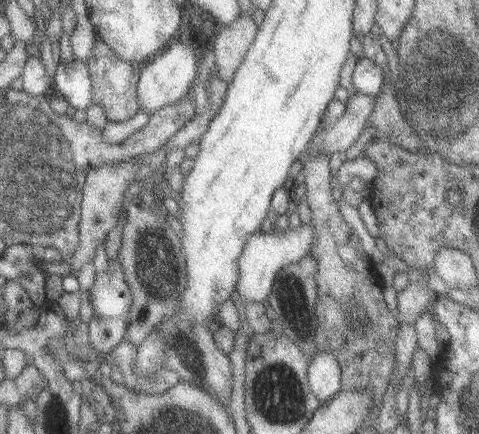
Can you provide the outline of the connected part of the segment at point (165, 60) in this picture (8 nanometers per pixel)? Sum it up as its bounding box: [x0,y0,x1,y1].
[135,40,197,115]

